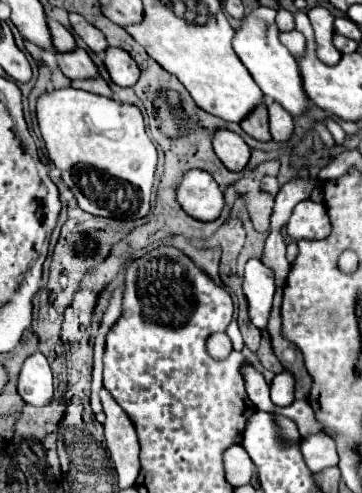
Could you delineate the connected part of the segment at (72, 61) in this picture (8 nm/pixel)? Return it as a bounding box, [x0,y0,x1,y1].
[57,48,99,80]

